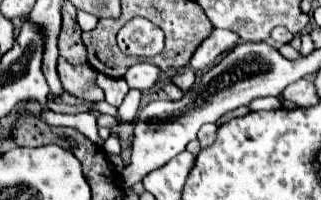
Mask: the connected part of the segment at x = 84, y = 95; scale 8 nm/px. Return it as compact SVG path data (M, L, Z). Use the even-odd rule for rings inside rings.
M59 58L57 72L59 72L63 88L69 94L73 94L85 102L99 102L105 99L103 90L95 86L97 70L91 70L89 64L73 66L65 58Z

